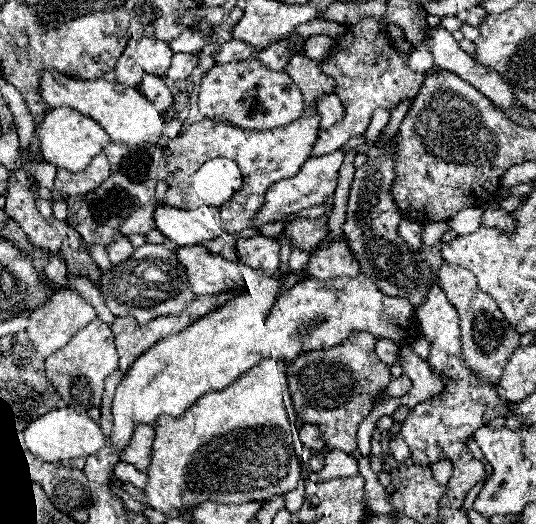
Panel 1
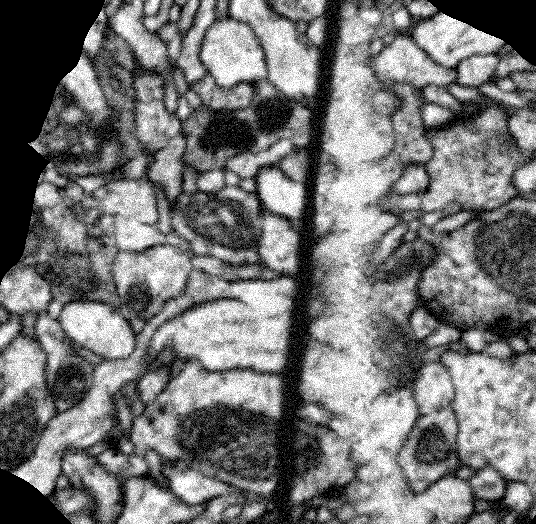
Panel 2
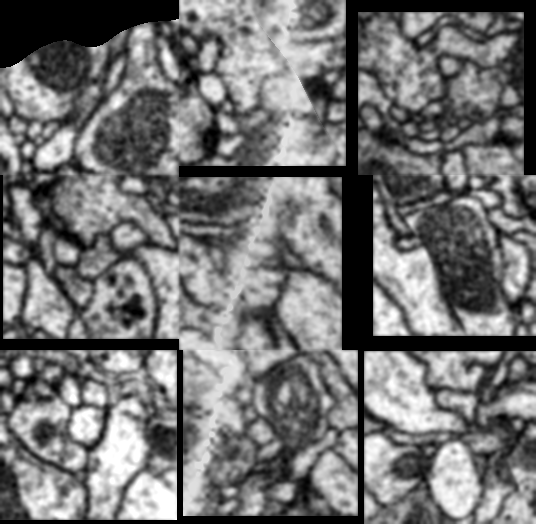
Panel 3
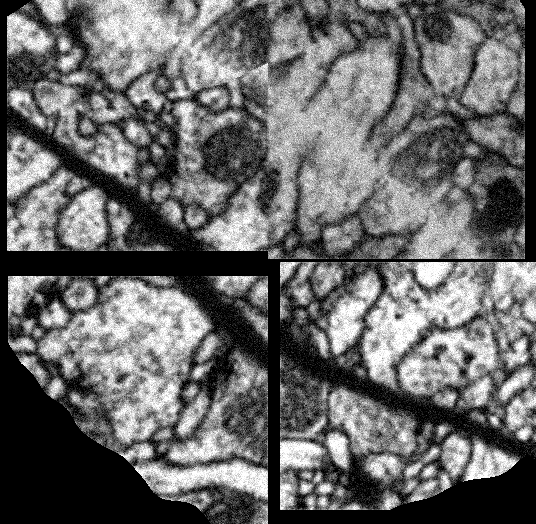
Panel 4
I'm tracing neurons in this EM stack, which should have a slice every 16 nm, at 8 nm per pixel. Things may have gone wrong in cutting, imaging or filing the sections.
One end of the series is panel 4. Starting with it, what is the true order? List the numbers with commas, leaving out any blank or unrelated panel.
4, 2, 1, 3

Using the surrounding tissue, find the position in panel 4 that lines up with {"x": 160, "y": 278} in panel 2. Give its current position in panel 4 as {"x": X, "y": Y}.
{"x": 443, "y": 57}

